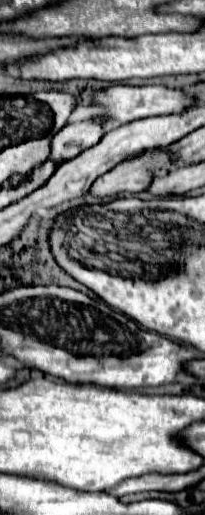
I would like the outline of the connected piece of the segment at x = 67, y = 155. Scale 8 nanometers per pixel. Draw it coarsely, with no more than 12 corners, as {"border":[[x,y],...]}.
{"border":[[97,118],[67,124],[53,136],[49,158],[79,156],[103,136]]}

